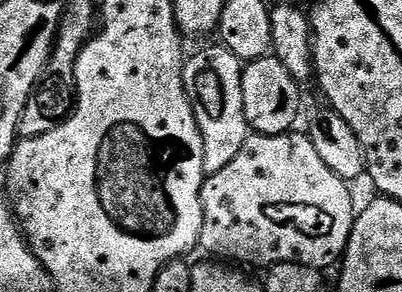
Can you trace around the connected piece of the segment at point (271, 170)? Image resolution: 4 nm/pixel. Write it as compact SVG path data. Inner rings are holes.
M299 130L282 132L276 136L248 135L245 146L241 146L237 158L233 158L233 162L229 162L229 166L225 166L225 170L204 179L203 225L199 235L199 248L211 255L208 257L218 258L223 262L234 262L236 265L256 264L257 267L266 269L273 264L304 264L310 268L327 270L330 264L338 265L342 261L343 251L347 249L349 242L349 234L355 225L357 203L355 204L355 200L351 197L351 192L347 188L350 188L348 181L342 180L337 174L333 174L333 170L329 170L329 166L325 166L325 162L321 162L321 154L317 154L317 149L314 148L310 135L303 133L302 136Z

